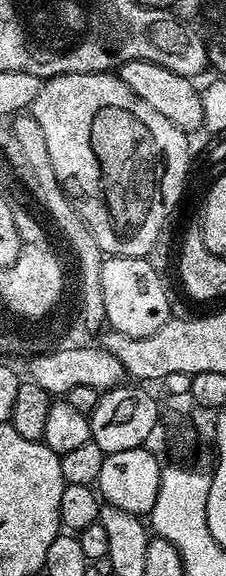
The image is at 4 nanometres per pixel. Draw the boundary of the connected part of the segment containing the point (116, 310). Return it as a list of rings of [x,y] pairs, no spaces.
[[[108,256],[99,270],[100,300],[106,306],[106,324],[113,332],[134,338],[146,338],[154,330],[162,330],[173,315],[172,304],[168,301],[165,277],[156,272],[148,258],[139,256]]]

